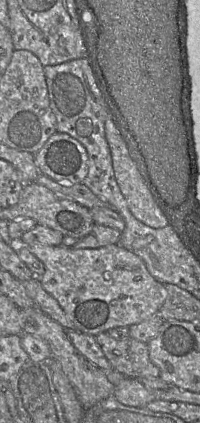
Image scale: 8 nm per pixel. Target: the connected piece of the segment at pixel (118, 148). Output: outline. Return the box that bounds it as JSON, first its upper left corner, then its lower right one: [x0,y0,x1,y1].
[105,110,167,228]

